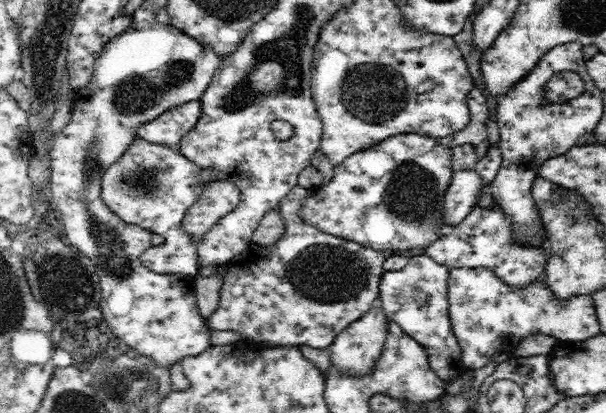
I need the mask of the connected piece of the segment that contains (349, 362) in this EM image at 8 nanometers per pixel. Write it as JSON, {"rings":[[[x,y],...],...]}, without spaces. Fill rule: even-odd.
{"rings":[[[380,298],[375,300],[373,306],[360,319],[355,320],[350,326],[346,326],[343,332],[338,334],[334,343],[328,349],[332,359],[332,365],[338,367],[338,371],[346,375],[359,377],[371,371],[381,355],[388,336],[389,319],[382,308]]]}

